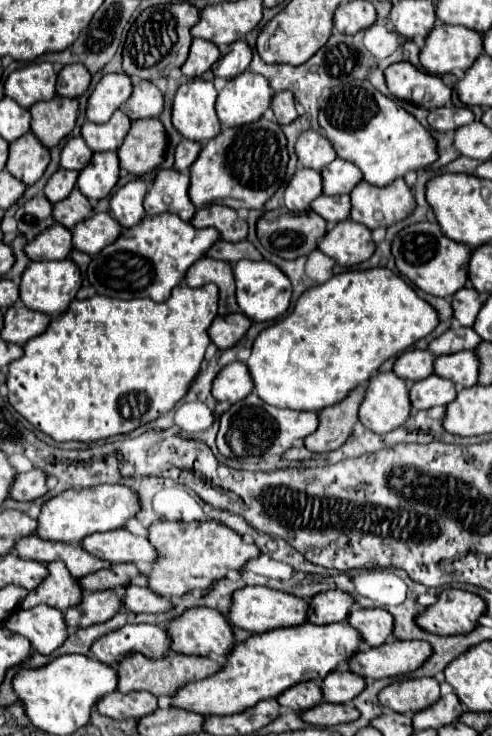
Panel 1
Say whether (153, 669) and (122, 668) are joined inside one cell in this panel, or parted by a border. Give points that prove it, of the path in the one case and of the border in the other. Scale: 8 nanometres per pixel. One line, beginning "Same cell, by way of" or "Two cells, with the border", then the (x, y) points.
Same cell, by way of (130, 671)

